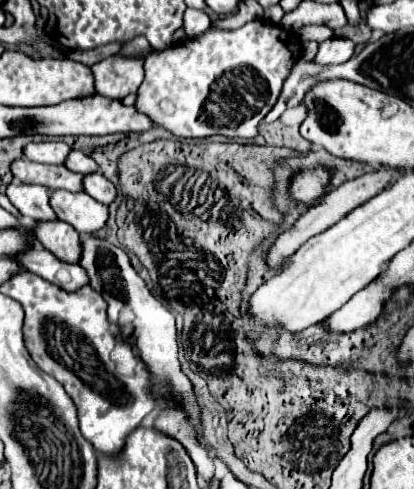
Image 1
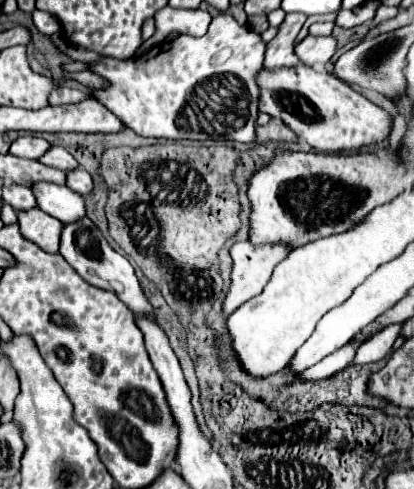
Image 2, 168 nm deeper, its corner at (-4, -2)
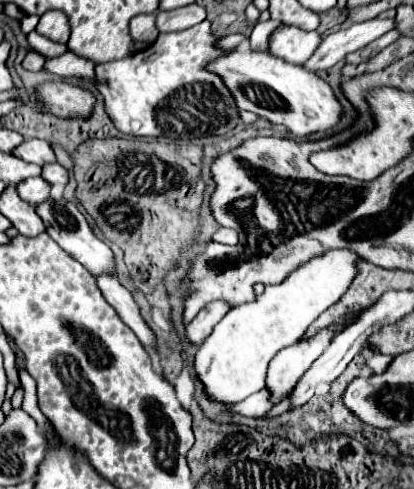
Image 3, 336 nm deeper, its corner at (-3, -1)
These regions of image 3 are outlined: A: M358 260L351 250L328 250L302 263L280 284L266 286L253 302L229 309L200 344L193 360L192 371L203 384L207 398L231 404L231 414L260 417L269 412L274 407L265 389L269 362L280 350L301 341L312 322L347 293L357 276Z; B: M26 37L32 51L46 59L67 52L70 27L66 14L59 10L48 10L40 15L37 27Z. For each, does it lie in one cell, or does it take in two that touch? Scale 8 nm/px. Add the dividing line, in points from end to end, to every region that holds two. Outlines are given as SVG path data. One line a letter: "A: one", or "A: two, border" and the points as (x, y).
A: two, border (264, 389), (256, 391), (231, 405)
B: two, border (33, 31), (37, 31), (45, 37), (65, 45)

